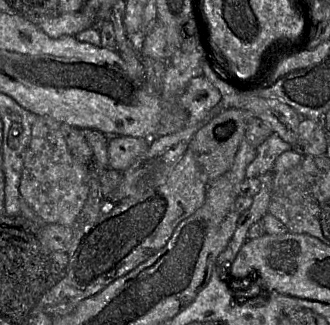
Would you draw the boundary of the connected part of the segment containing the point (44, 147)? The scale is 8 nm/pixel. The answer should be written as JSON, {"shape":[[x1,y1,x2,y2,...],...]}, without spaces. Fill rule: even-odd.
{"shape":[[39,116,32,128,29,147,24,155,20,195,44,222,72,227,88,195,91,168,76,161,68,150,61,123]]}

